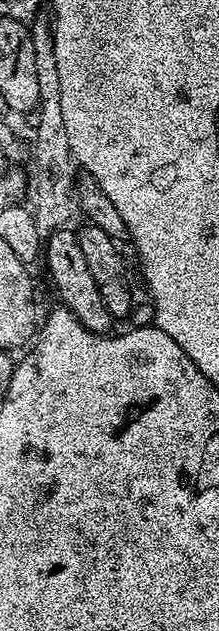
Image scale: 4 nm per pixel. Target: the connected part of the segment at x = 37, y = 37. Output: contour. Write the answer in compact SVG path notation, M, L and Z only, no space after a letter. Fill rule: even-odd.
M47 16L30 21L32 42L34 43L34 67L38 70L39 108L42 120L34 131L35 143L31 146L30 197L36 200L34 212L38 231L47 235L65 228L74 213L74 190L78 177L78 166L72 156L70 138L66 135L66 122L62 119L62 87L58 84L58 59L54 59L54 39Z

